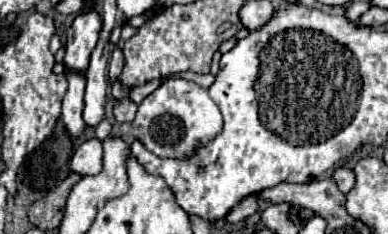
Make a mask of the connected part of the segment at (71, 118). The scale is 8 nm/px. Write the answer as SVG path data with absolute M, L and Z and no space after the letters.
M75 70L67 72L67 80L69 80L69 90L63 98L61 120L65 122L69 134L73 138L77 138L85 128L85 122L83 122L83 96L85 96L87 80L85 80L83 72L75 72Z

